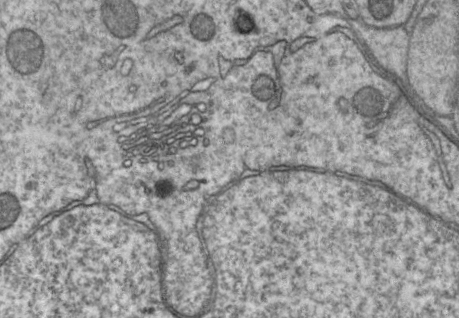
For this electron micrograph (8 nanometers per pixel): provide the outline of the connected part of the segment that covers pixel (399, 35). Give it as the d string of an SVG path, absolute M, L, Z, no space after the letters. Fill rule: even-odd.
M347 20L358 33L377 64L387 73L397 78L409 94L411 90L407 76L409 34L401 26L375 28L362 20Z

